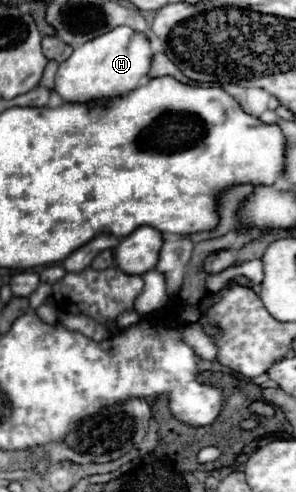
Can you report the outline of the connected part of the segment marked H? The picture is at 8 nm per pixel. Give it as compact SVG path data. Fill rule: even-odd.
M118 26L78 46L72 56L60 64L54 90L64 102L90 102L108 96L122 96L146 80L152 58L154 54L146 34L134 32L130 26Z

